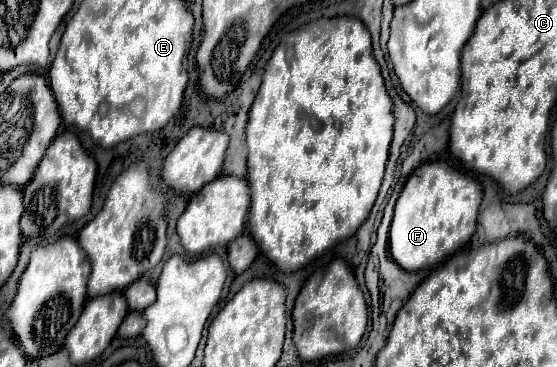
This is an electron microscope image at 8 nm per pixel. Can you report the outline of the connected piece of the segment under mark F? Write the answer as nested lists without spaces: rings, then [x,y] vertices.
[[[425,162],[409,176],[397,204],[389,232],[389,252],[403,270],[421,270],[441,264],[461,250],[473,236],[481,206],[481,186],[447,162]]]

